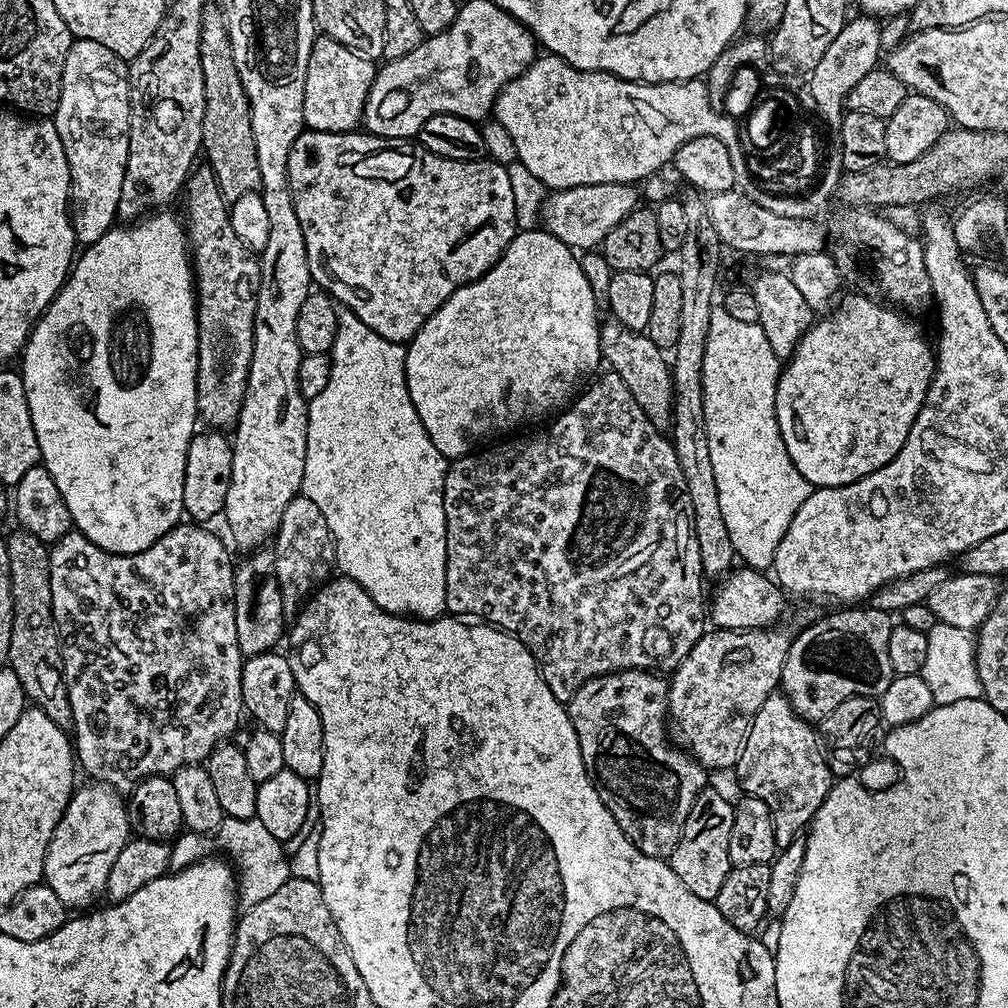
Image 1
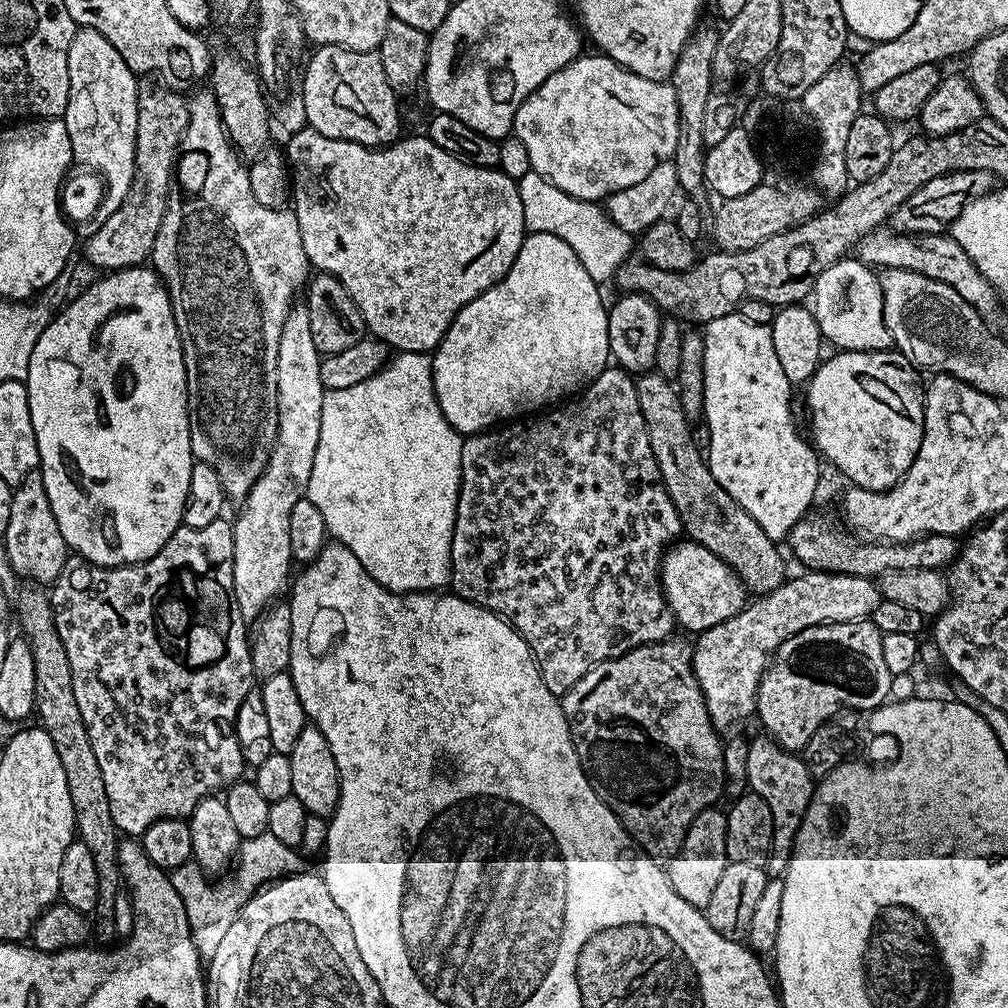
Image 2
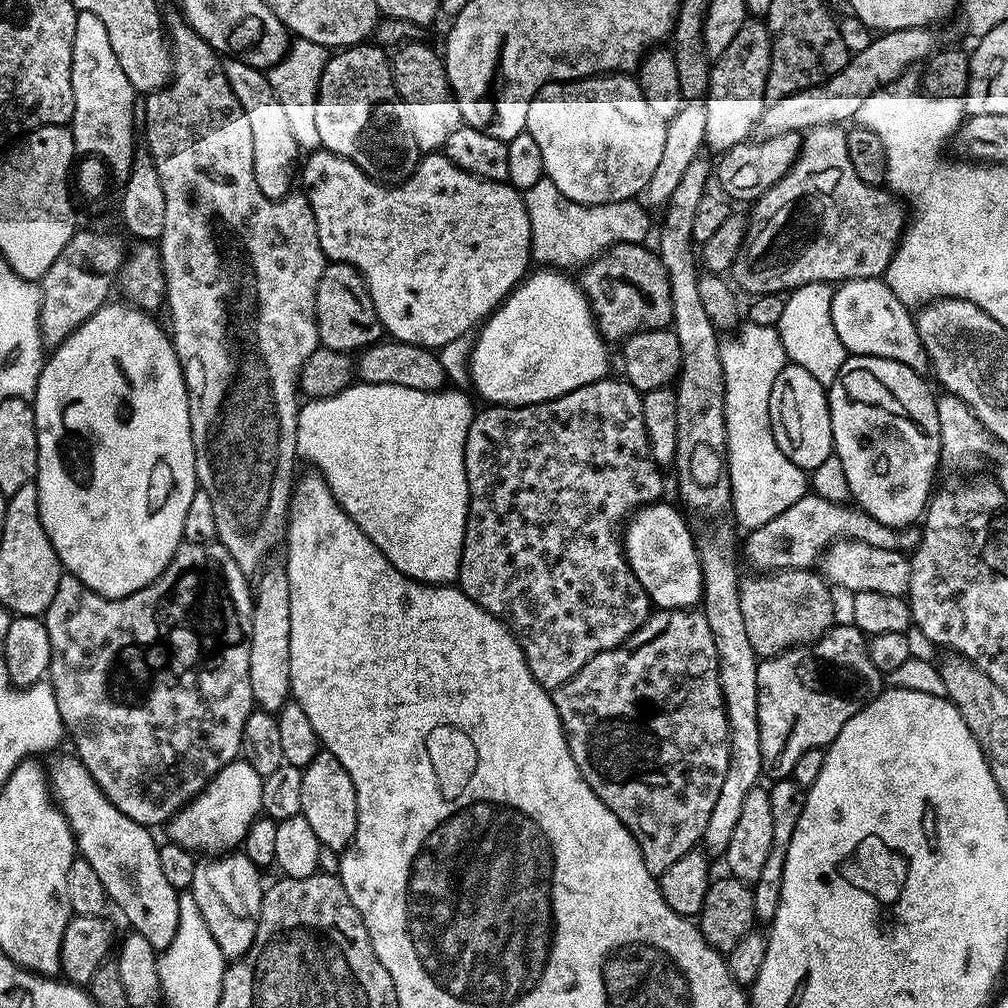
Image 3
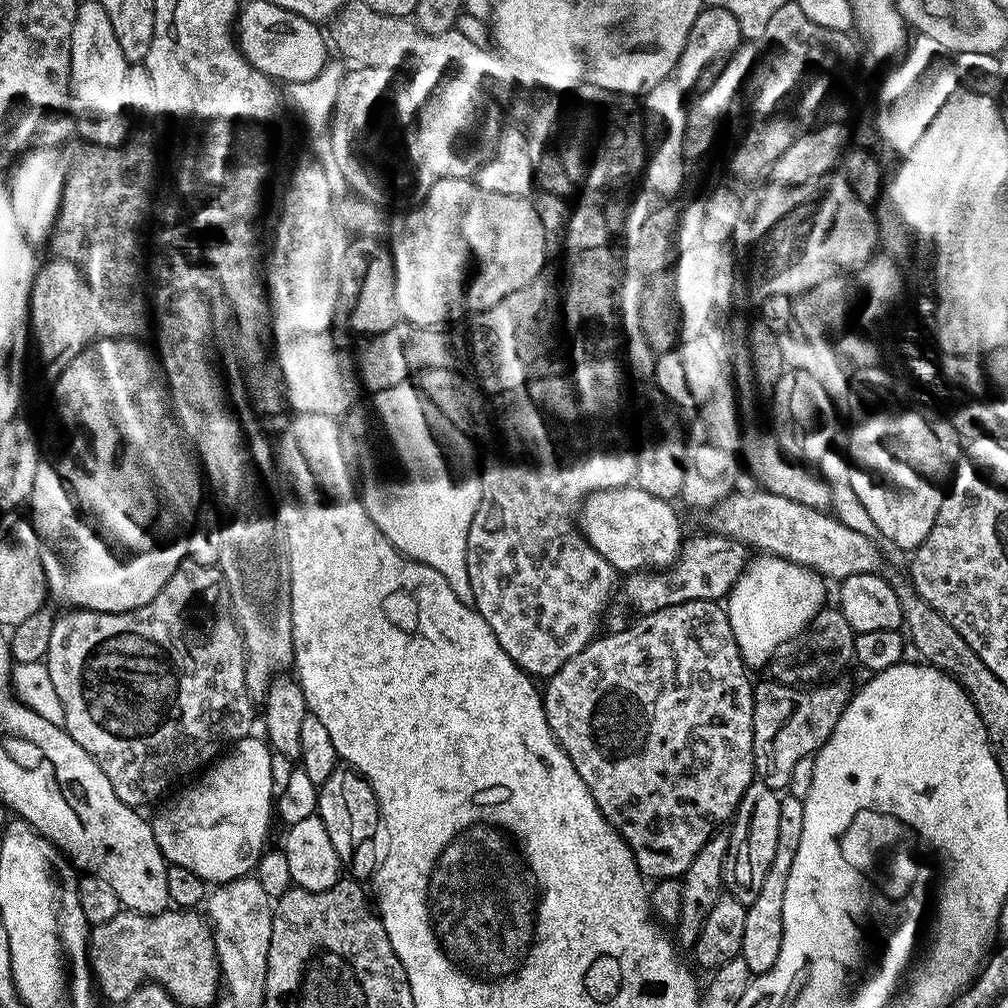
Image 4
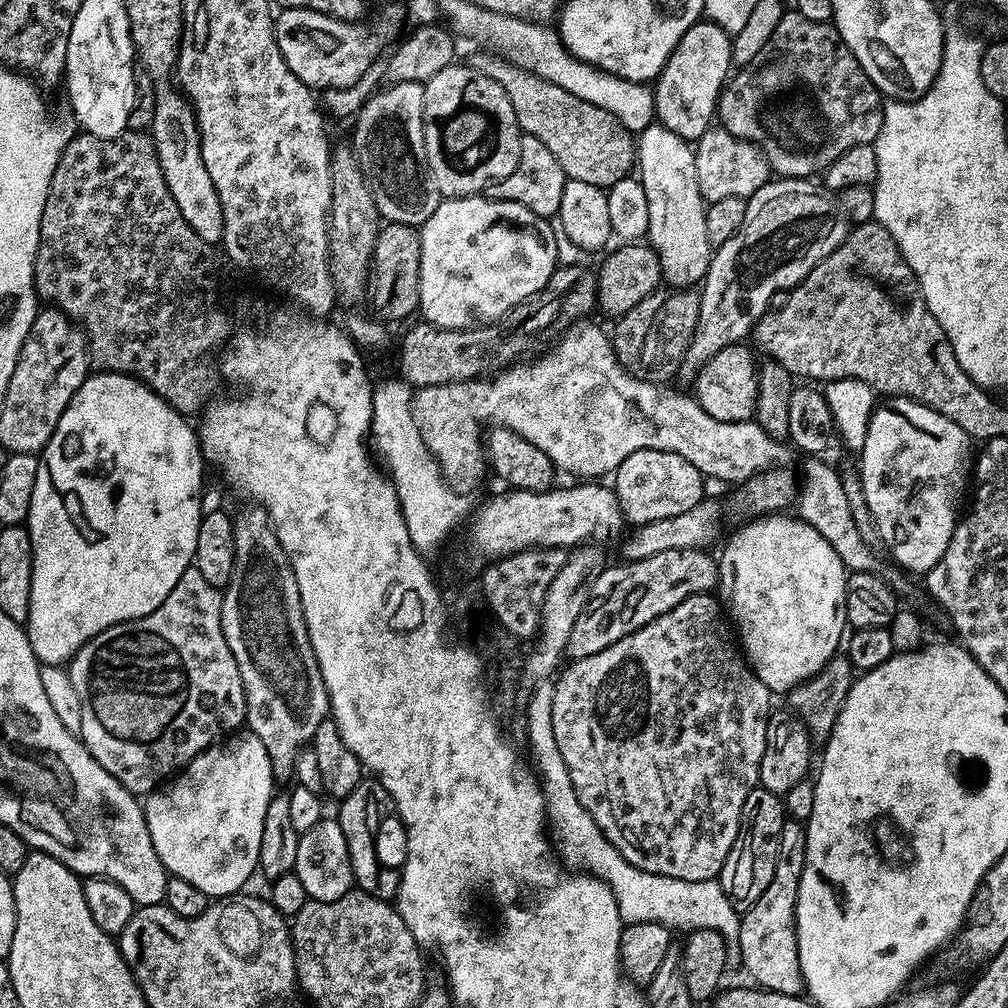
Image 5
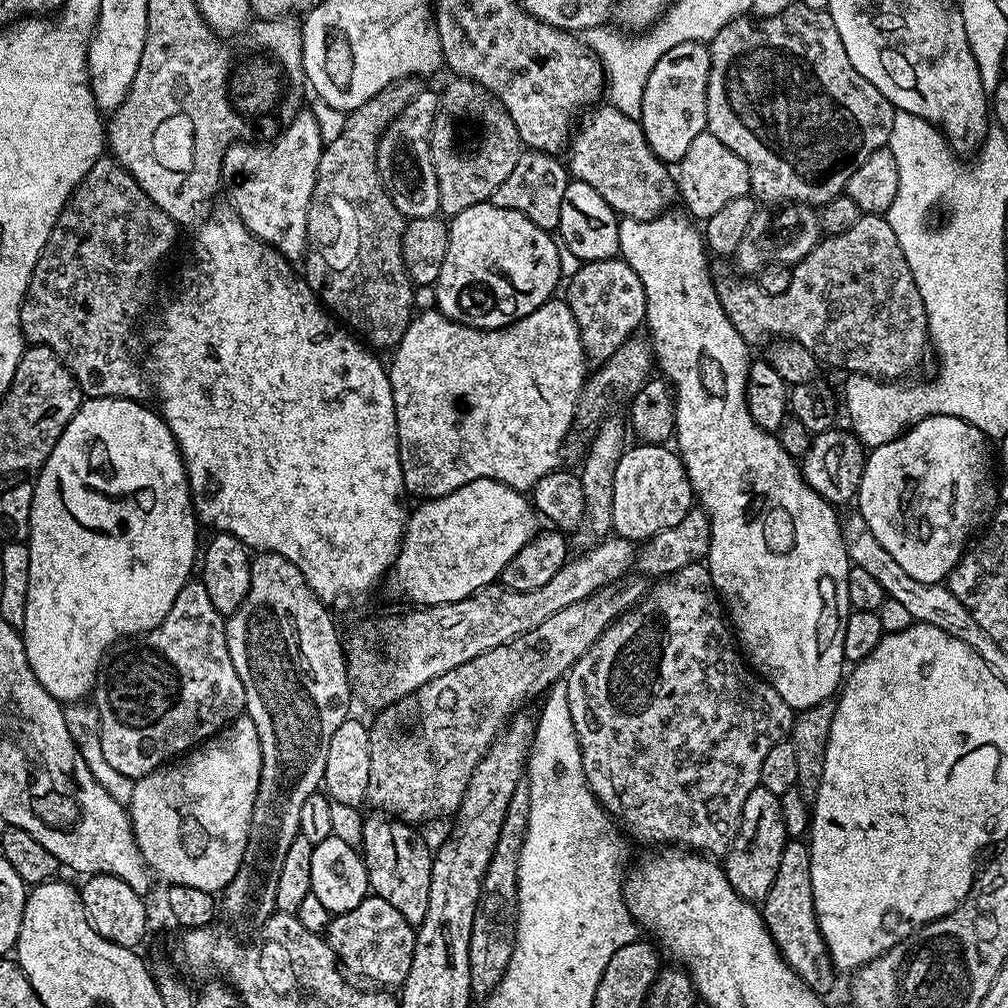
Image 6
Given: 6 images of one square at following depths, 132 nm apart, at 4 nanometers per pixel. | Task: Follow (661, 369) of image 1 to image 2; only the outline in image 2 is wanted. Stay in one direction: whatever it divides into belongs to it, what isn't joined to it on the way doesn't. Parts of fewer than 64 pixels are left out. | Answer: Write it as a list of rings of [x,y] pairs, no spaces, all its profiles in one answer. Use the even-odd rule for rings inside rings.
[[[649,370],[635,377],[636,393],[638,394],[638,406],[642,410],[642,418],[646,422],[646,434],[650,438],[650,450],[654,450],[654,458],[658,462],[658,470],[666,490],[670,494],[670,502],[674,502],[674,510],[678,510],[678,518],[683,535],[692,540],[695,544],[706,546],[710,554],[722,558],[722,562],[727,568],[731,568],[735,575],[740,577],[745,589],[752,594],[763,594],[772,592],[777,586],[783,584],[786,579],[784,573],[784,556],[779,552],[777,541],[769,538],[766,530],[718,486],[714,474],[709,470],[706,463],[706,456],[703,451],[696,449],[696,444],[692,441],[692,434],[688,430],[690,421],[682,410],[680,393],[677,385],[660,375],[655,370]]]

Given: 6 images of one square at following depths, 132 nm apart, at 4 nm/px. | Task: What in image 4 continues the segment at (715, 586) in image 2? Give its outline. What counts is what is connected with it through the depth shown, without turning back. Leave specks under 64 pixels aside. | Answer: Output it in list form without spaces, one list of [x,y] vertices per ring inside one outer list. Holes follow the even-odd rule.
[[[638,486],[611,488],[592,492],[583,497],[584,509],[578,516],[578,527],[606,562],[620,574],[635,574],[649,570],[667,570],[680,554],[682,535],[680,520],[673,505],[654,498]]]

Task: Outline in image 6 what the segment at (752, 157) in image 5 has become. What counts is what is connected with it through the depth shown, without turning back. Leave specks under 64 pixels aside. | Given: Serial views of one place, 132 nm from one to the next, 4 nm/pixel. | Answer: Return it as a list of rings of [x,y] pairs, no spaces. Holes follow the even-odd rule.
[[[705,130],[690,142],[690,150],[680,160],[674,172],[674,183],[678,189],[679,199],[684,199],[687,215],[703,222],[709,220],[726,202],[742,198],[751,193],[750,170],[734,150],[729,150],[714,138],[714,134]]]

